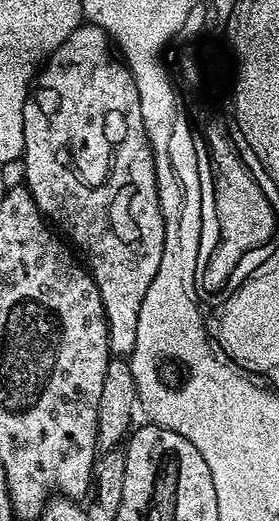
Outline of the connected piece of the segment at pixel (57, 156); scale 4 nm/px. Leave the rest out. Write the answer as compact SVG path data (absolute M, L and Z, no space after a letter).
M84 22L65 37L56 51L46 56L43 72L34 76L33 86L23 101L22 160L24 184L37 209L68 240L75 239L74 250L85 260L87 270L95 279L101 293L101 305L105 305L112 356L127 357L135 348L141 301L145 301L145 293L149 285L153 285L157 269L161 269L165 221L159 208L154 153L147 141L139 95L136 90L129 89L128 68L111 56L111 49L106 32L91 22Z

